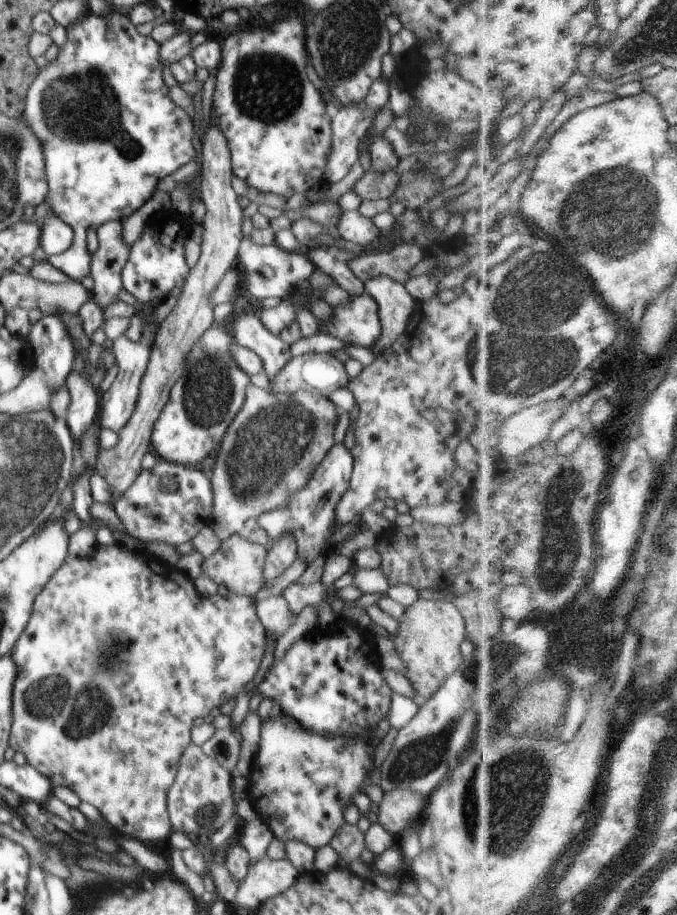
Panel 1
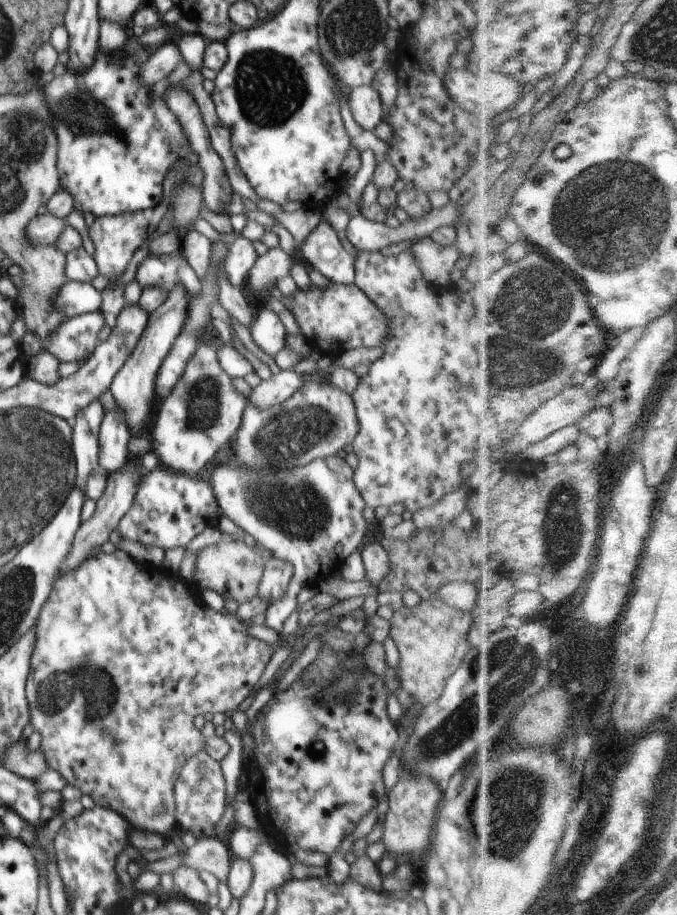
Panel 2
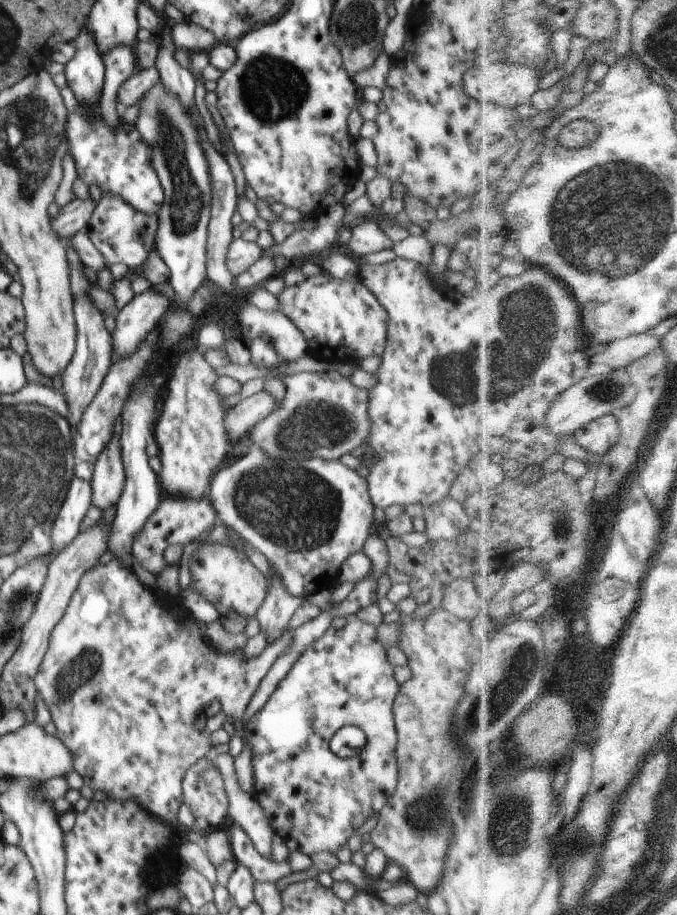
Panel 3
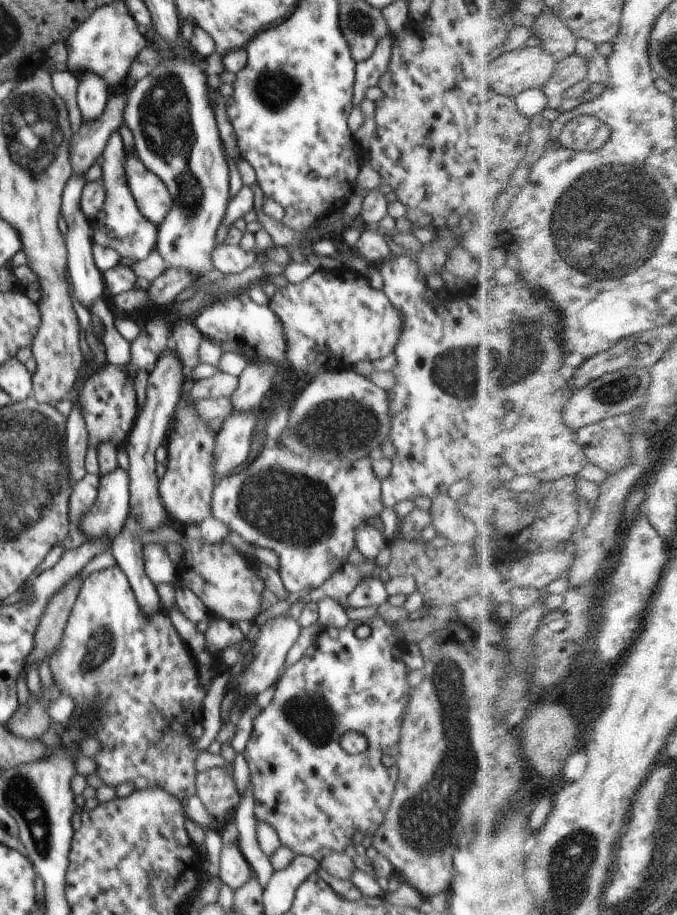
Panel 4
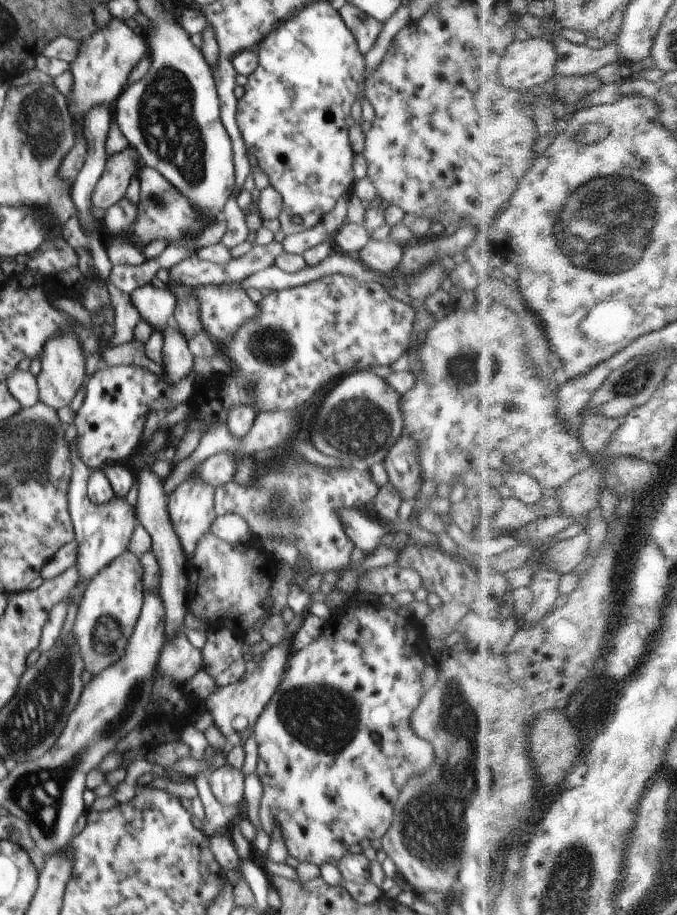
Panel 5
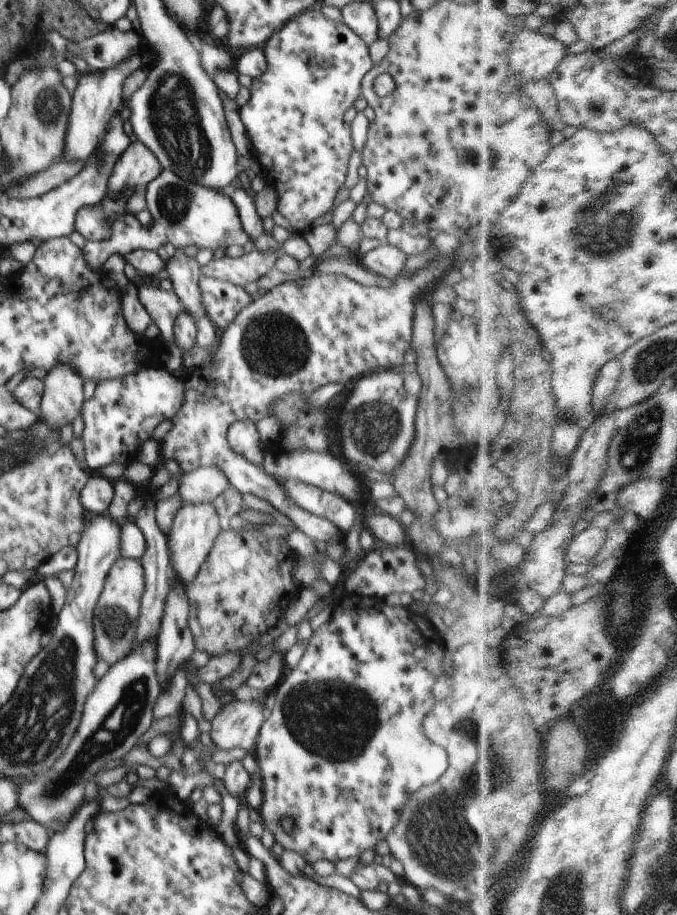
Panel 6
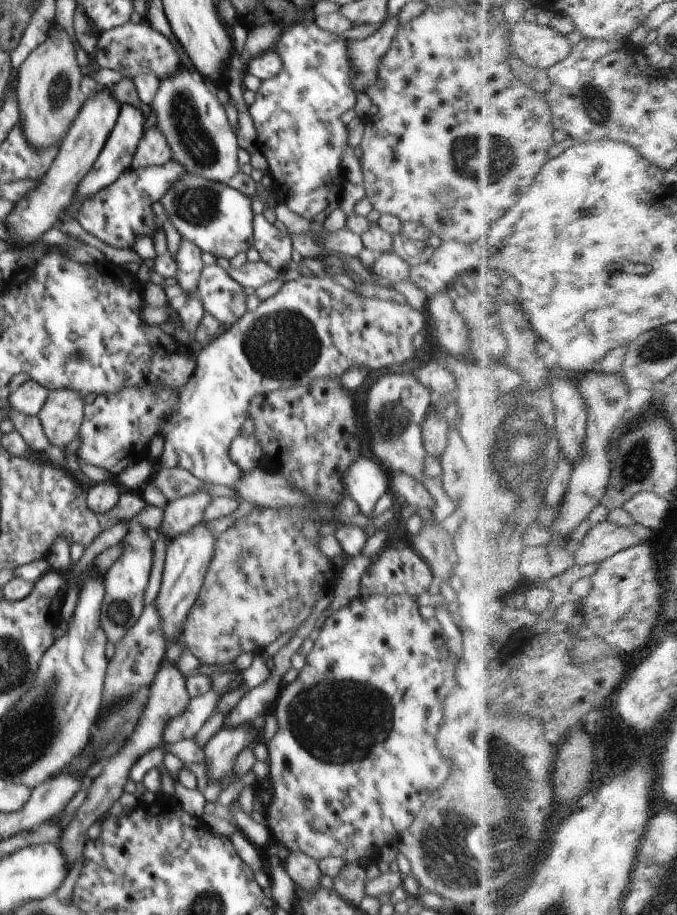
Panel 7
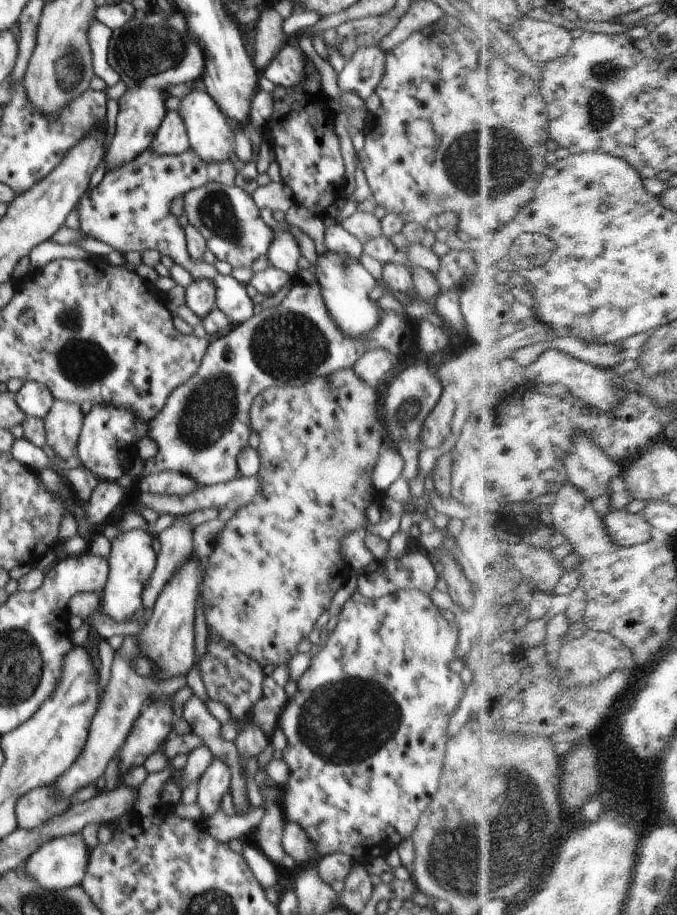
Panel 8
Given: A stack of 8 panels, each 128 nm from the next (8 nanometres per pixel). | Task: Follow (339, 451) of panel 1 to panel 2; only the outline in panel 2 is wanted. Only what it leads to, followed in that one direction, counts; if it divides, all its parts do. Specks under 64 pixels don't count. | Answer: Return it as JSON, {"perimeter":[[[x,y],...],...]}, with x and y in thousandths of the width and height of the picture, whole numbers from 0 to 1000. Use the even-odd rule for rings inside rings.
{"perimeter":[[[499,497],[479,503],[464,503],[453,513],[428,515],[369,515],[349,509],[325,509],[310,522],[321,551],[328,562],[357,576],[374,591],[400,601],[406,610],[428,614],[433,630],[421,649],[394,666],[391,682],[411,693],[422,677],[439,666],[439,651],[449,642],[476,644],[480,636],[504,622],[508,612],[538,596],[542,572],[536,566],[539,550],[521,527],[521,514],[510,502]]]}

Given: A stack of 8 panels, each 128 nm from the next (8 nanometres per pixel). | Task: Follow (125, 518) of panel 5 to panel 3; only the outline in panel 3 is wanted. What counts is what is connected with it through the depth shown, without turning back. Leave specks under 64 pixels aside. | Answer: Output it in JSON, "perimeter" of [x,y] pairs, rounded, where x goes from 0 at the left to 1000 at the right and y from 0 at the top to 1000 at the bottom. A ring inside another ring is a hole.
{"perimeter":[[[103,260],[99,266],[100,289],[103,289],[103,310],[108,321],[108,333],[111,339],[111,350],[114,356],[112,383],[109,389],[103,393],[103,398],[90,409],[90,415],[97,431],[97,439],[100,454],[99,460],[103,462],[106,479],[109,479],[109,468],[115,466],[121,452],[127,450],[127,446],[133,444],[133,439],[139,437],[139,433],[145,431],[148,421],[160,409],[162,399],[165,398],[164,376],[165,367],[160,363],[155,354],[155,343],[148,341],[139,332],[136,326],[130,321],[130,317],[140,310],[130,308],[130,304],[124,302],[124,286],[115,282],[115,278],[103,271]],[[165,477],[165,481],[157,485],[157,490],[139,507],[140,515],[134,525],[134,553],[142,553],[155,561],[167,558],[174,551],[186,527],[177,492],[177,481]]]}

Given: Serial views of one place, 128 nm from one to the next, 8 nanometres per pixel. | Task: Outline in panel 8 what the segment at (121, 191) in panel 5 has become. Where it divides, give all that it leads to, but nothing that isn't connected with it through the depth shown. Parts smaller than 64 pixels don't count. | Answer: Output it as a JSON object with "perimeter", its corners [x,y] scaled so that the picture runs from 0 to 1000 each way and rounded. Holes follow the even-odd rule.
{"perimeter":[[[250,120],[230,142],[230,151],[222,161],[233,168],[266,168],[275,166],[279,160],[275,138],[263,120]]]}

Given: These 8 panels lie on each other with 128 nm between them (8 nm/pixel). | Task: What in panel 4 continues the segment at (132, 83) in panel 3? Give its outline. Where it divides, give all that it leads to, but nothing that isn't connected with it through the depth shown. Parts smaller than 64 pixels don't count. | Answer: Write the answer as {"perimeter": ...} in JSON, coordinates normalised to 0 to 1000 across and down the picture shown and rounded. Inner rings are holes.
{"perimeter":[[[189,92],[174,99],[165,99],[151,127],[145,131],[123,131],[117,143],[103,149],[102,176],[108,190],[124,192],[136,179],[151,170],[165,144],[180,137],[188,98]]]}

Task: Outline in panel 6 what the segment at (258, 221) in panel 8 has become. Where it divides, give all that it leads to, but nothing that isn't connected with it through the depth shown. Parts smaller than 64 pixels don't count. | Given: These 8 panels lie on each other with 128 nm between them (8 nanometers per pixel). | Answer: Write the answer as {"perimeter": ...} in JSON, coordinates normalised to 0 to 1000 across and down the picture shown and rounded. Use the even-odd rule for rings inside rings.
{"perimeter":[[[241,185],[216,205],[216,225],[225,235],[222,247],[204,247],[195,251],[195,245],[179,245],[186,258],[162,258],[151,263],[127,263],[121,273],[123,282],[133,294],[149,296],[157,284],[173,277],[183,280],[201,273],[232,274],[244,267],[254,267],[260,272],[287,269],[313,274],[341,268],[360,268],[371,262],[357,250],[352,230],[338,217],[337,211],[313,209],[287,198],[269,198],[256,187]]]}

